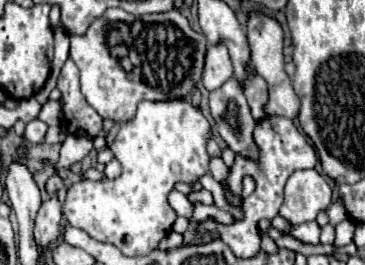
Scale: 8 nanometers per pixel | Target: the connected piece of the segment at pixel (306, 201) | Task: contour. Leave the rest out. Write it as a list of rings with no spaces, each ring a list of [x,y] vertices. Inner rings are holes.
[[[298,170],[286,182],[284,204],[280,216],[290,226],[316,220],[318,212],[326,210],[332,202],[332,188],[316,170]]]

